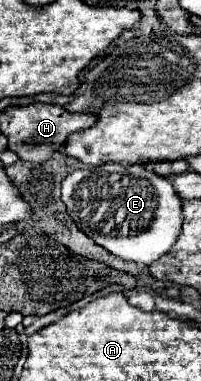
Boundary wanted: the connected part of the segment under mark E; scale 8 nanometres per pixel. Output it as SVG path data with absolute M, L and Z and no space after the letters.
M105 163L99 167L87 167L69 173L61 183L61 201L67 205L67 213L77 223L77 227L89 235L97 245L105 247L115 257L133 263L155 263L159 261L177 241L183 223L183 199L175 195L171 181L163 175L157 175L147 165L121 165Z

